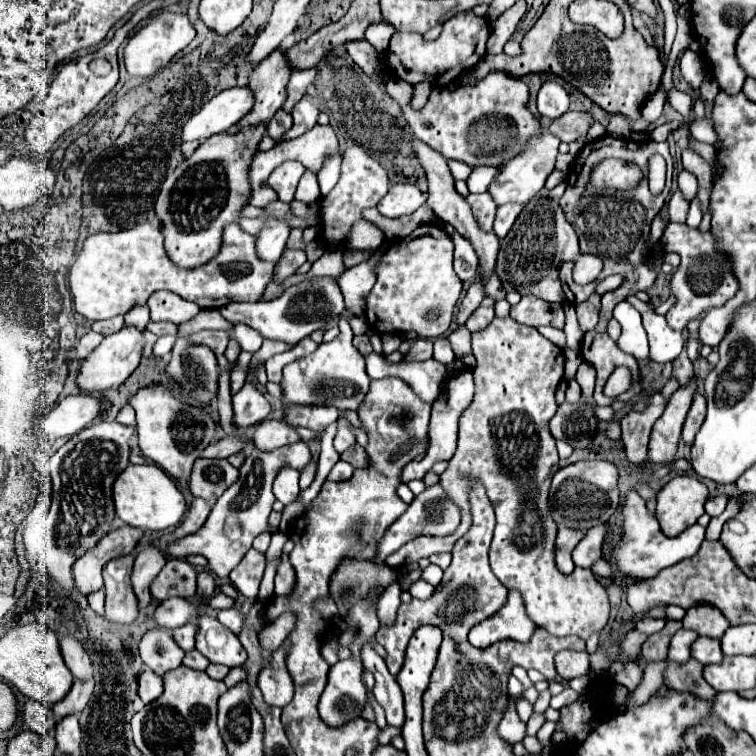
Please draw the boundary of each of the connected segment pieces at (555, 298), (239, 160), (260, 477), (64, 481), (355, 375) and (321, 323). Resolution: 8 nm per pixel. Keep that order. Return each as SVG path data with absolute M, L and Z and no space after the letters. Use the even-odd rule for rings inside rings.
M533 198L525 206L525 212L517 218L511 232L501 240L497 258L497 276L505 292L519 292L521 296L537 296L547 302L565 302L565 294L559 282L559 268L567 260L575 260L581 254L579 240L573 226L565 220L557 202L547 198Z
M255 124L253 128L241 128L241 132L211 136L163 182L155 214L161 220L167 256L179 268L193 270L213 260L221 248L225 226L239 222L241 208L249 204L249 164L265 132L267 124Z
M305 442L281 446L271 452L259 452L257 448L253 448L253 452L245 458L243 466L239 468L239 472L241 472L239 480L233 486L229 486L229 490L215 502L215 506L213 506L207 522L201 526L201 530L185 536L181 540L175 540L169 546L169 554L177 556L177 558L185 558L187 554L201 554L209 560L209 568L215 576L221 576L221 578L229 576L229 572L241 562L245 552L251 548L253 538L261 532L271 530L269 514L271 514L273 502L269 502L269 490L271 490L271 484L273 484L277 472L283 466L301 470L303 466L307 466L309 460L311 460L311 452Z
M97 422L79 434L71 436L51 458L51 478L53 478L53 502L47 516L47 530L37 546L25 546L31 566L43 568L53 580L61 584L59 594L69 598L73 588L71 566L93 548L101 536L111 530L111 520L115 518L115 506L111 498L111 488L119 472L129 464L129 438L133 434L131 426L119 422Z
M345 310L339 318L339 336L331 342L321 342L319 348L283 368L283 400L285 404L319 404L335 406L339 410L357 410L369 392L369 376L365 372L365 358L353 348L353 332L349 326L351 312Z
M333 276L305 278L303 282L299 282L295 286L289 286L279 298L275 298L271 302L255 302L255 304L231 302L231 304L219 308L219 312L225 320L229 320L233 324L249 324L251 328L261 332L263 338L285 340L285 342L291 342L291 344L297 344L299 340L307 338L315 330L325 328L343 310L345 310L343 294L341 294L339 284Z

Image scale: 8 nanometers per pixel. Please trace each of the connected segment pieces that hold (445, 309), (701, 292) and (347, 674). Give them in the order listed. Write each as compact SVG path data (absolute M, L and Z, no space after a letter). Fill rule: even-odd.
M423 224L405 240L393 242L375 266L375 286L365 298L365 318L377 334L415 332L419 338L437 338L447 332L453 320L453 308L461 296L461 280L453 270L453 240L435 226ZM437 312L437 320L427 322L427 314Z
M669 224L665 234L661 236L661 244L665 252L677 252L681 256L681 264L671 280L671 292L677 296L677 304L667 312L667 324L673 330L685 330L687 322L697 318L701 312L709 308L721 306L727 298L733 298L737 292L737 280L731 272L729 258L717 250L711 232L701 234L699 230L689 228L687 224Z
M359 658L339 660L329 670L329 682L319 700L319 714L329 726L343 726L361 716L367 704L367 688L363 684L363 664Z

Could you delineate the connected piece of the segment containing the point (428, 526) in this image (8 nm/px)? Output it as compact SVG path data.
M435 484L435 486L429 486L425 488L425 492L421 492L407 508L407 512L395 522L389 526L389 530L385 532L379 548L377 548L377 556L373 558L375 564L381 564L391 552L395 552L397 548L401 548L405 542L417 538L417 536L449 536L455 532L457 524L461 522L461 512L459 508L445 496L445 490Z

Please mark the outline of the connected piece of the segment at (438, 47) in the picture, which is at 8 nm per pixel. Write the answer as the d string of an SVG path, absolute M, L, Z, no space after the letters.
M463 12L445 22L439 38L433 42L425 42L423 36L415 32L399 34L399 36L395 34L387 50L387 64L393 76L407 80L409 84L429 80L437 86L447 86L481 60L481 52L477 48L483 48L487 38L489 38L487 18L479 18L471 12Z

